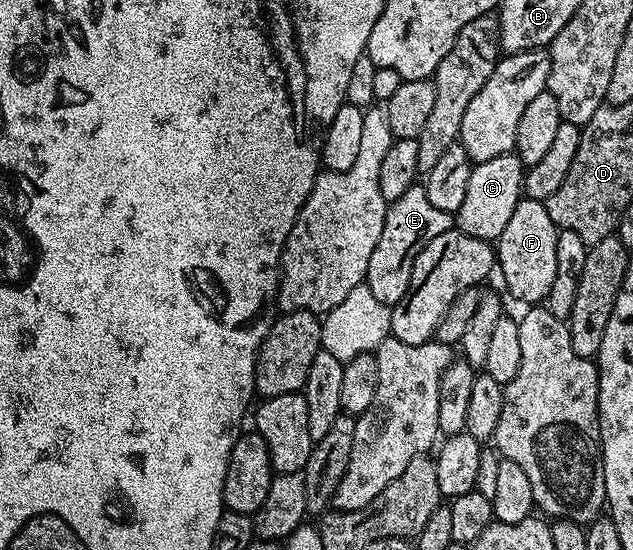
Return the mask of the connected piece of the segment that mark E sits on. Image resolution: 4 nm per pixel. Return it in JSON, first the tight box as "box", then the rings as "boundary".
{"box":[365,184,453,306],"boundary":[[[416,184],[404,192],[396,202],[390,203],[385,216],[385,228],[381,228],[381,236],[377,240],[377,248],[373,248],[373,256],[369,256],[369,268],[365,284],[377,300],[386,306],[396,306],[405,296],[409,288],[409,276],[413,276],[413,264],[417,256],[429,244],[429,240],[441,236],[441,232],[452,229],[453,215],[441,212],[425,196],[422,184]]]}

